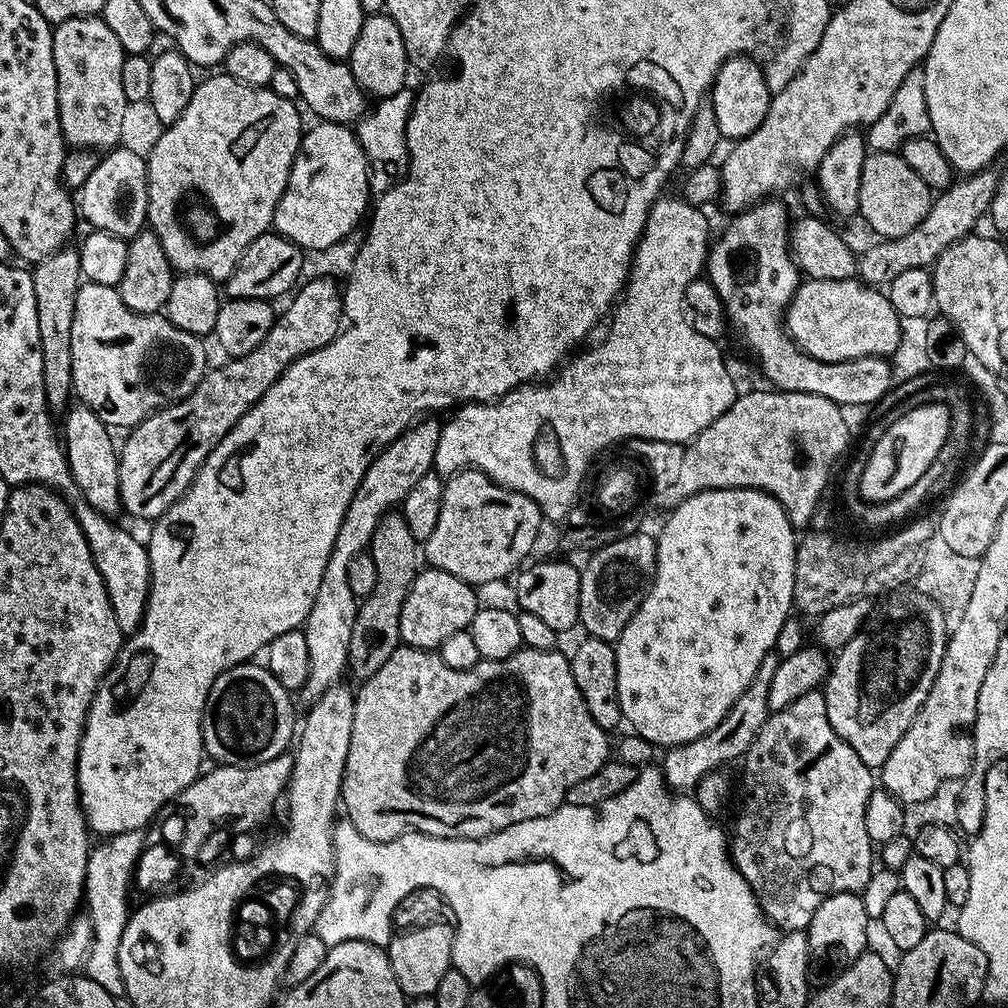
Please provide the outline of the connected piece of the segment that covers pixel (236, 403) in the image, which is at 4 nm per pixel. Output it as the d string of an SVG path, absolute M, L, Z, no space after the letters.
M316 276L313 280L306 280L295 289L294 295L287 301L289 304L285 306L284 313L281 311L277 315L275 322L270 326L270 334L266 334L262 342L251 345L244 356L225 359L225 364L220 364L217 368L216 365L209 367L190 395L176 404L169 404L159 412L153 412L125 435L128 437L125 438L124 444L122 440L118 448L120 507L125 513L129 512L136 520L159 520L162 513L170 510L170 506L174 506L183 498L193 478L200 473L205 458L214 450L214 446L218 446L220 439L260 401L262 394L266 394L266 390L270 390L270 386L278 382L281 374L298 358L314 350L322 350L322 346L326 346L340 335L344 315L341 285L335 284L328 276Z

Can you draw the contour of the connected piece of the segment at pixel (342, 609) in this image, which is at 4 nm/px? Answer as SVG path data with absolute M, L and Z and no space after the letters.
M424 418L407 428L394 442L390 442L374 458L374 462L364 471L362 482L358 482L358 490L354 498L350 498L350 506L346 506L346 514L342 518L342 526L338 526L338 538L334 538L334 546L330 550L330 558L326 562L326 574L322 574L322 586L318 586L318 594L314 597L314 606L308 619L302 625L306 634L306 646L310 646L310 674L306 678L298 696L305 702L319 698L328 688L341 683L348 667L348 647L350 646L350 630L354 630L354 618L358 597L350 590L350 562L367 549L374 534L374 526L382 517L397 506L403 505L406 494L434 468L434 450L438 450L441 421L436 418Z

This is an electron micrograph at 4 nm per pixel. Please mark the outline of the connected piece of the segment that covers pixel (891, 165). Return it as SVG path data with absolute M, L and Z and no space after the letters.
M869 151L866 162L862 166L862 186L858 190L858 202L860 203L858 216L877 232L875 234L877 237L893 240L902 234L910 234L910 230L914 230L914 226L918 226L918 222L922 222L922 218L926 218L933 199L933 189L928 188L926 182L922 182L922 178L918 178L918 174L914 174L914 170L910 170L910 166L906 166L899 151Z

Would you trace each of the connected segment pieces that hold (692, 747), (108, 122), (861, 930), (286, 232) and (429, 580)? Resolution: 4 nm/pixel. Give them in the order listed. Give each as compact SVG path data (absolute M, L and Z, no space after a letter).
M775 651L768 652L766 658L762 658L762 666L758 666L758 674L746 690L742 690L742 698L730 706L726 718L714 726L704 736L694 738L694 742L679 744L667 749L663 753L664 764L662 771L665 781L672 790L692 790L700 783L700 779L709 776L712 772L723 769L723 764L728 764L731 760L739 761L747 752L748 747L758 738L758 730L767 722L770 715L768 703L770 702L770 678L774 678L774 670L781 662L780 656Z
M99 15L79 16L73 20L67 20L61 24L55 25L52 29L52 49L54 50L54 70L56 71L56 93L58 94L58 118L62 126L62 134L65 141L73 149L95 149L95 150L111 150L120 143L119 135L124 127L130 111L130 105L126 98L125 92L122 90L122 62L126 53L122 50L122 42L118 42L117 36L110 30L110 26L106 26L106 22L101 20Z
M839 892L822 902L818 910L814 910L814 918L810 918L807 926L808 951L815 961L808 973L808 982L812 986L829 984L845 968L849 968L855 960L869 947L868 927L870 921L866 914L866 906L862 906L862 895L855 892Z
M328 121L316 124L301 135L286 190L274 210L272 228L291 244L324 252L346 239L356 223L365 219L370 208L370 165L349 125Z
M421 567L410 586L410 594L406 594L406 602L402 602L398 622L401 641L410 648L436 650L446 638L450 638L450 634L471 629L478 607L476 592L473 585L462 582L462 578L454 578L454 574L446 574L446 570Z

